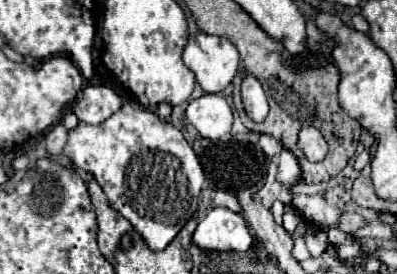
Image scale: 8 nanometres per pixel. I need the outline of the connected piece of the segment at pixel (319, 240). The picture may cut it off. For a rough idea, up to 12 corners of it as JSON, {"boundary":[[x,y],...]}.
{"boundary":[[306,234],[312,256],[320,256],[328,246],[324,234]]}

